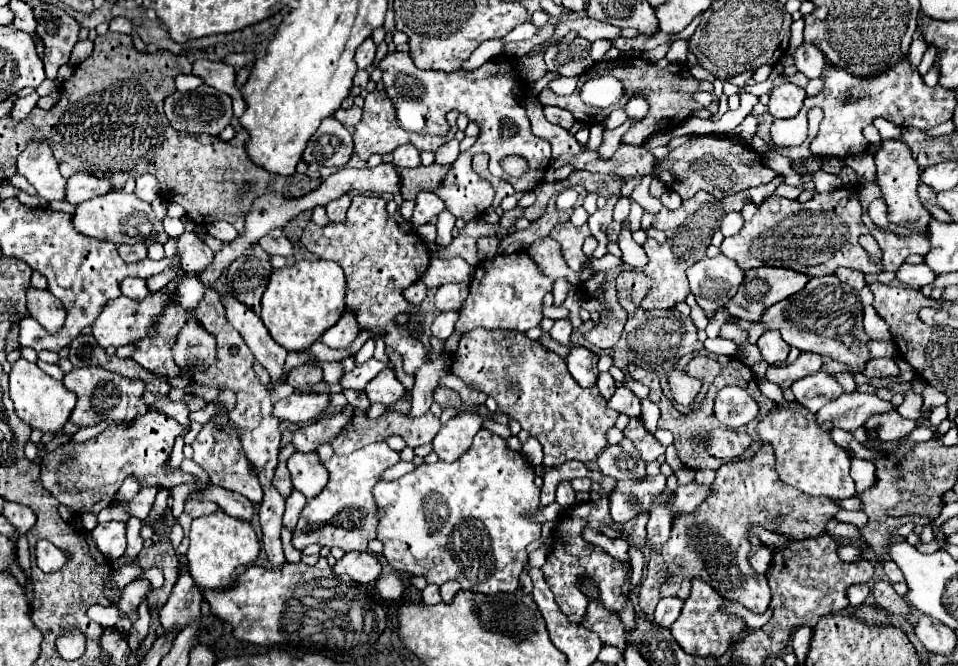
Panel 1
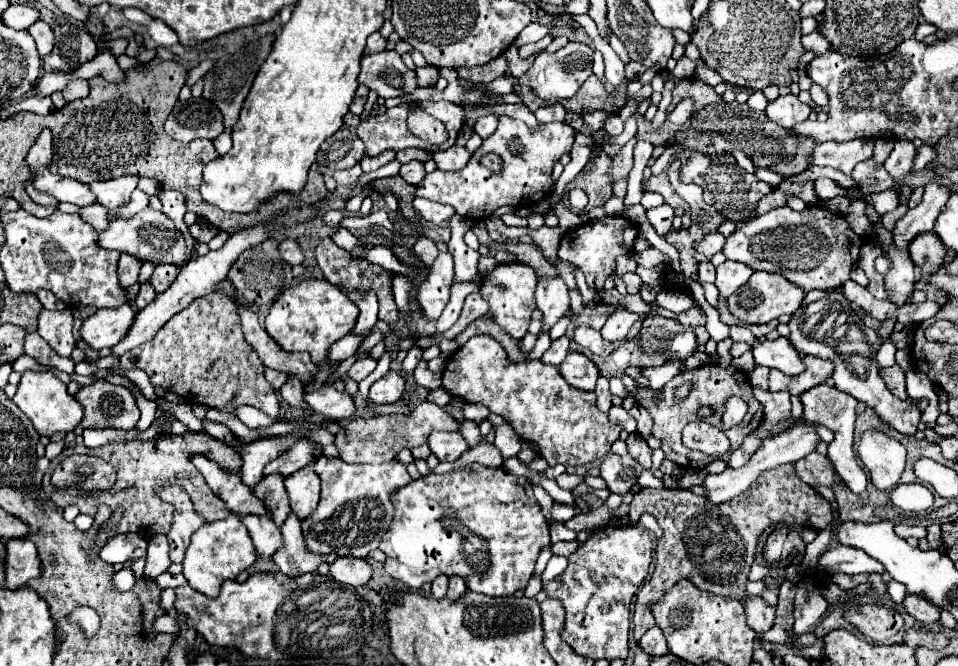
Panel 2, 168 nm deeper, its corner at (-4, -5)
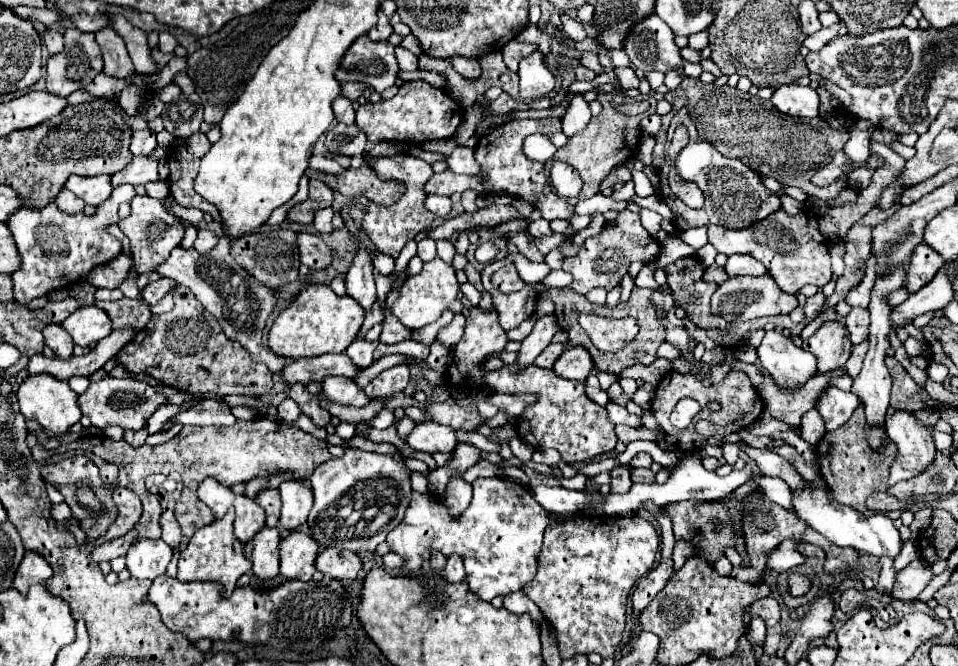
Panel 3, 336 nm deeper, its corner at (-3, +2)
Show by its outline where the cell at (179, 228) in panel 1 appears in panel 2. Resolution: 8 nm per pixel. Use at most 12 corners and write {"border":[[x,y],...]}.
{"border":[[195,223],[189,232],[200,243],[208,243],[220,232],[210,224]]}

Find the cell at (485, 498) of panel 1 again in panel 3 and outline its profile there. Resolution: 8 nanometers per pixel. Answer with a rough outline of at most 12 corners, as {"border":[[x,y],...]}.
{"border":[[473,481],[459,519],[413,493],[387,543],[417,573],[457,553],[483,601],[537,573],[547,511],[529,489]]}

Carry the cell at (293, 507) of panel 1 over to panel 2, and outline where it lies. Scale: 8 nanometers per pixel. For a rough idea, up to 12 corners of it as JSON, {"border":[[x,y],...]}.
{"border":[[292,512],[282,524],[284,546],[272,558],[290,578],[316,572],[336,554],[310,554]]}

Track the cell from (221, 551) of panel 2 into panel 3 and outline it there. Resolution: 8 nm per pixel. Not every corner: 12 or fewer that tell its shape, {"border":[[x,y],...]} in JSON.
{"border":[[235,513],[199,529],[179,581],[217,581],[225,597],[251,571],[233,533]]}

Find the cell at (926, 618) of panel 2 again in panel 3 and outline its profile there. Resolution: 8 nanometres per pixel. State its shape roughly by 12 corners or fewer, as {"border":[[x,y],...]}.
{"border":[[923,559],[897,573],[891,595],[901,601],[917,599],[931,581]]}

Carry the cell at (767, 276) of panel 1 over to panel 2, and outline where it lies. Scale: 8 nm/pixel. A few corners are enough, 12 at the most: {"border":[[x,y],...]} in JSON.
{"border":[[754,272],[728,298],[746,324],[796,312],[804,290],[784,276]]}

